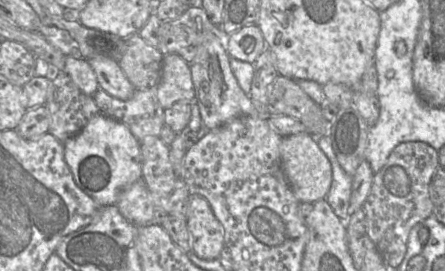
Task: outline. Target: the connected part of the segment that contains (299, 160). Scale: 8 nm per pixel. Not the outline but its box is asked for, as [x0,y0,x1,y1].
[280,132,332,203]

